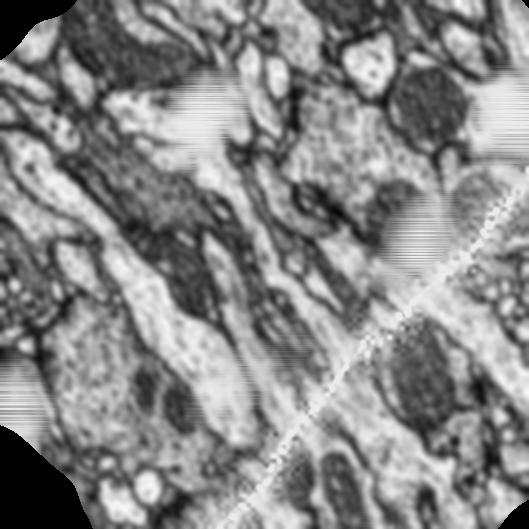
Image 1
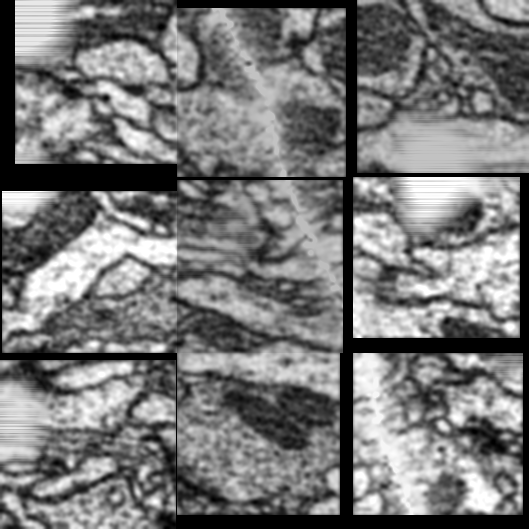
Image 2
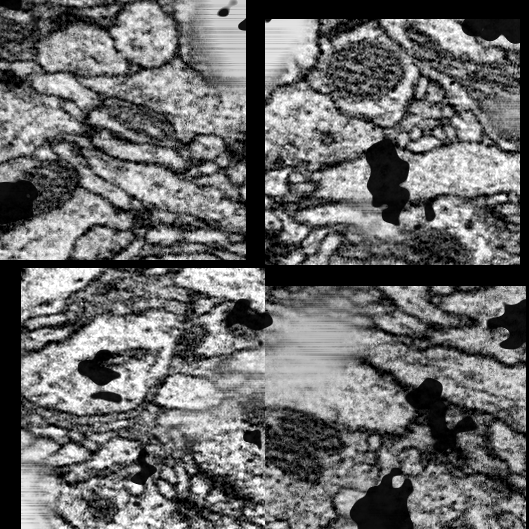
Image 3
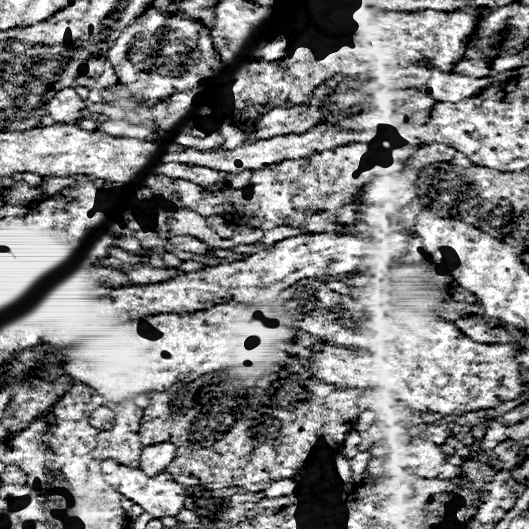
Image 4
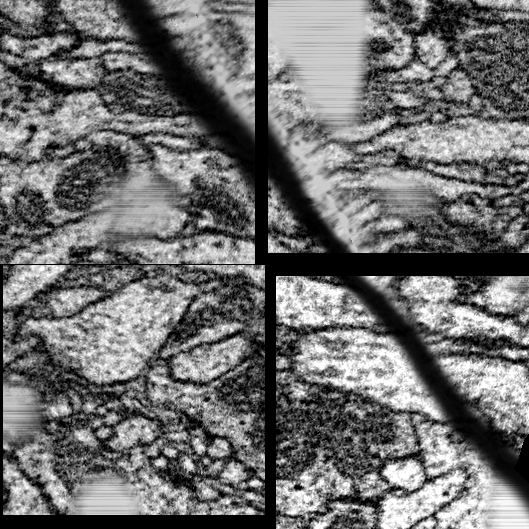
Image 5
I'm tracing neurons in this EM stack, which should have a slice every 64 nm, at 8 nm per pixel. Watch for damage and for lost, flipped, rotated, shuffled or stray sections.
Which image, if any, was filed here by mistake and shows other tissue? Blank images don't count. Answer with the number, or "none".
none

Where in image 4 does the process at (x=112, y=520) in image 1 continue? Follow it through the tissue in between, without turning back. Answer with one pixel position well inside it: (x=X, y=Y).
(x=161, y=496)

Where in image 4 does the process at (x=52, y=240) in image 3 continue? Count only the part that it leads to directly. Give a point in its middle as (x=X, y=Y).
(x=483, y=267)

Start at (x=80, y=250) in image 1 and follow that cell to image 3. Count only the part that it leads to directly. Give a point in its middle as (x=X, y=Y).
(x=180, y=393)

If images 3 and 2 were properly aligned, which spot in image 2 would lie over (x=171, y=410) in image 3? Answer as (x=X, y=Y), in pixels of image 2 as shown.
(x=154, y=423)

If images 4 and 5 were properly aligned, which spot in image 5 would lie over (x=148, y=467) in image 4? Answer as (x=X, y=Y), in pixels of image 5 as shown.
(x=408, y=489)

